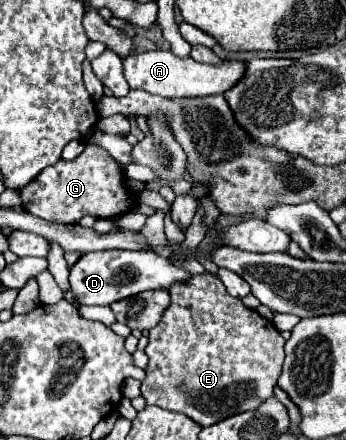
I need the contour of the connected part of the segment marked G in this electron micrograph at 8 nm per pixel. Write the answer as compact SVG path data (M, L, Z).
M87 145L85 151L73 159L59 159L55 165L49 165L31 181L19 189L23 207L41 219L57 221L57 223L79 223L79 219L87 213L97 215L101 219L117 217L127 213L135 205L135 193L131 193L125 185L125 175L117 167L115 159L97 145Z

